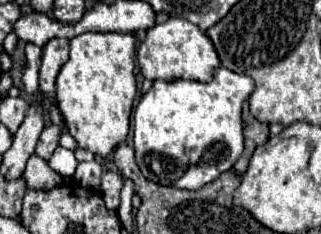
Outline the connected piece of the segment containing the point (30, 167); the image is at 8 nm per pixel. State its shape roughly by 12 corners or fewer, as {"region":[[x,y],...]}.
{"region":[[38,155],[22,179],[28,189],[54,189],[64,179]]}

